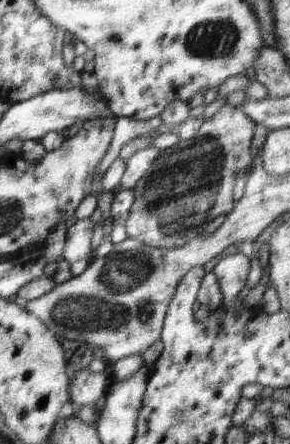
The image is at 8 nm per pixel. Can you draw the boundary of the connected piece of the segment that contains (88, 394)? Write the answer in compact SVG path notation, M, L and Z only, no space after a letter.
M88 367L80 368L72 380L68 379L69 399L80 406L95 404L103 400L112 380L109 371L95 373Z

